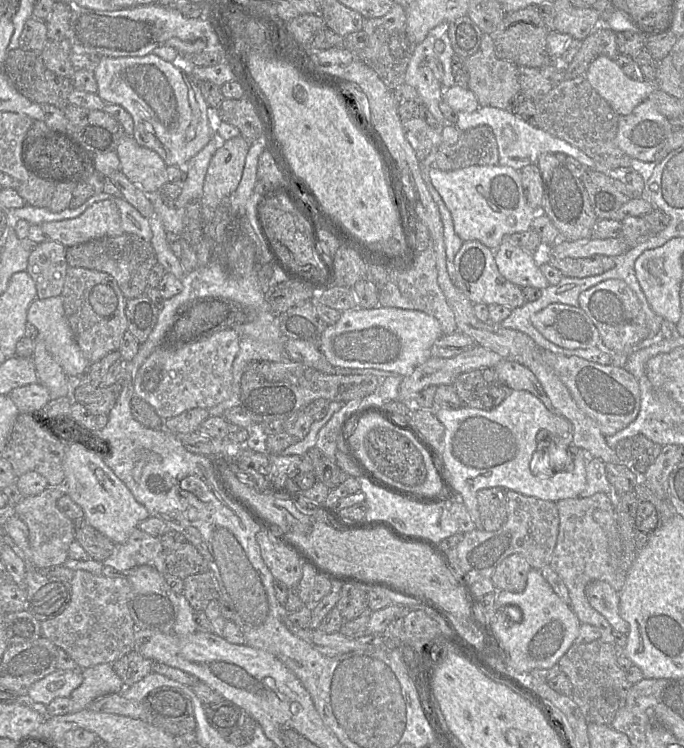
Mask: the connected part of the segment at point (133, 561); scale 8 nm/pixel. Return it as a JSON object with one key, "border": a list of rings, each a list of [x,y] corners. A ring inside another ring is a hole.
{"border":[[[139,527],[124,543],[115,544],[111,556],[102,563],[118,571],[150,565],[160,573],[166,574],[164,550],[160,537],[152,536]]]}

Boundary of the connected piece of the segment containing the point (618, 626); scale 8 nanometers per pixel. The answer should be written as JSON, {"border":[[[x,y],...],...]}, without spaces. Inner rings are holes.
{"border":[[[594,580],[585,588],[590,606],[604,616],[614,630],[627,634],[629,624],[619,614],[620,593],[605,581]]]}

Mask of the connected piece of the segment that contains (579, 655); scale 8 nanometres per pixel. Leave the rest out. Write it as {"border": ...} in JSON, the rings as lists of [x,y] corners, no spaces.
{"border":[[[600,639],[585,644],[573,644],[559,659],[558,666],[572,684],[572,699],[580,708],[587,724],[611,725],[616,713],[625,704],[632,684],[617,664],[619,650]]]}

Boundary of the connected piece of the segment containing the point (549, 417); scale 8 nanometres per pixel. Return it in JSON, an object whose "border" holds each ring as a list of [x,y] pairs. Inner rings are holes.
{"border":[[[513,390],[503,401],[501,404],[499,404],[496,408],[491,410],[482,410],[482,409],[476,409],[476,408],[470,408],[470,407],[461,407],[456,410],[446,409],[446,408],[435,408],[434,414],[436,418],[444,425],[445,427],[445,435],[444,435],[444,448],[443,448],[443,467],[446,471],[446,476],[450,480],[452,486],[460,495],[461,501],[466,506],[472,520],[476,524],[477,529],[483,529],[482,523],[481,523],[481,517],[478,510],[478,502],[477,502],[477,493],[479,490],[484,488],[493,488],[493,487],[502,487],[506,490],[513,490],[515,492],[518,492],[525,496],[531,496],[536,497],[541,500],[551,501],[551,502],[557,502],[559,500],[567,499],[567,498],[578,498],[580,496],[580,493],[586,488],[586,464],[591,459],[591,457],[588,455],[587,451],[584,449],[578,448],[576,446],[571,447],[571,454],[575,454],[573,462],[572,462],[572,470],[571,471],[556,471],[553,468],[545,468],[545,469],[539,469],[538,470],[538,463],[539,458],[537,459],[537,467],[534,467],[534,470],[531,468],[531,461],[533,459],[533,456],[538,448],[538,443],[546,439],[547,437],[552,436],[567,436],[569,433],[571,433],[571,423],[564,417],[560,415],[555,415],[552,412],[550,412],[543,402],[531,394],[528,391],[522,391],[522,390]]]}

